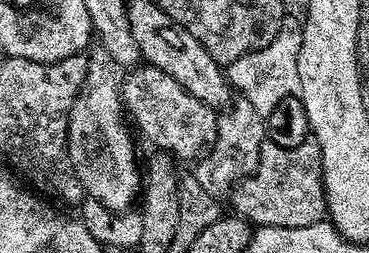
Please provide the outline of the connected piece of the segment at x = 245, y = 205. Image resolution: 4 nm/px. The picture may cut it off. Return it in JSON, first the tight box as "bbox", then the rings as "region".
{"bbox":[231,139,325,227],"region":[[[315,139],[298,143],[298,147],[278,147],[265,140],[260,147],[260,164],[252,176],[245,177],[231,190],[232,205],[239,216],[253,226],[310,227],[325,220],[324,168],[320,144]]]}

